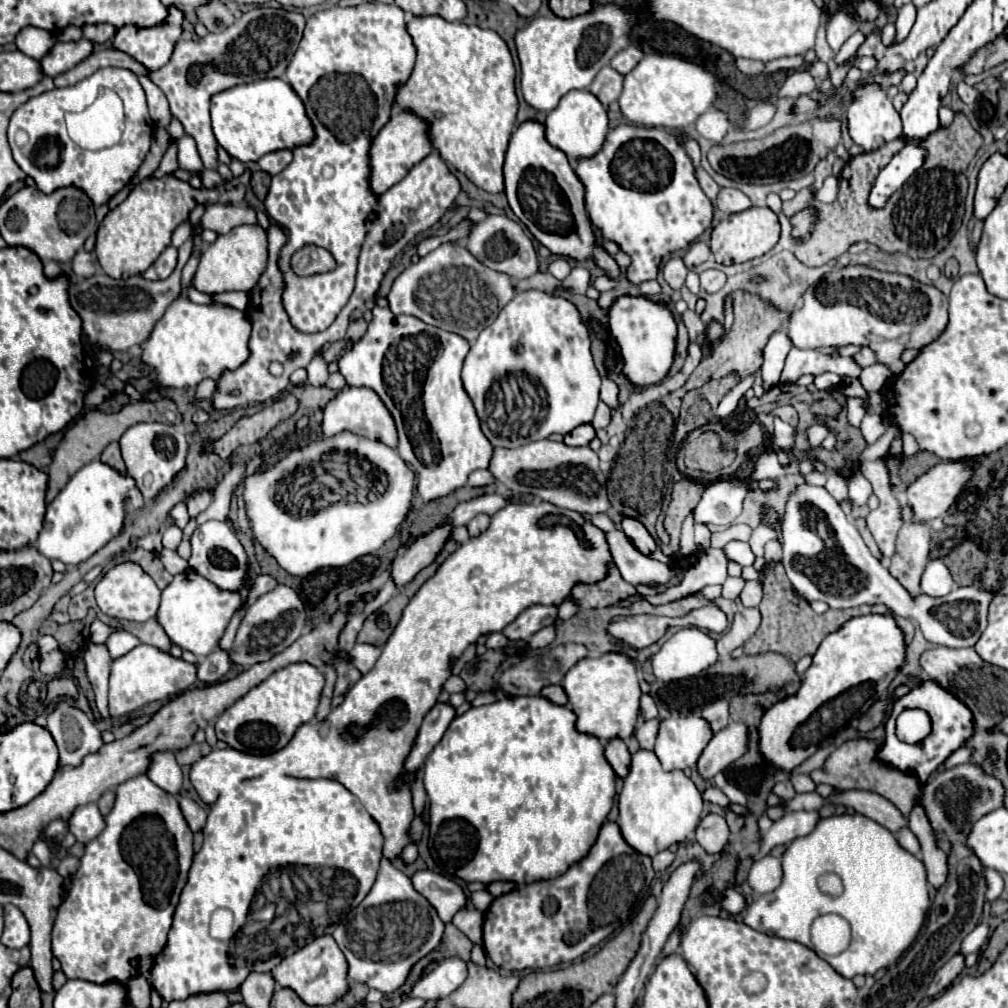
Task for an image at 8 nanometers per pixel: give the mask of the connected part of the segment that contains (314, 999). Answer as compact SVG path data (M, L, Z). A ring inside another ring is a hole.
M324 935L282 959L282 963L274 969L274 979L278 985L294 989L308 1005L332 1005L348 991L348 961L336 941L330 935Z

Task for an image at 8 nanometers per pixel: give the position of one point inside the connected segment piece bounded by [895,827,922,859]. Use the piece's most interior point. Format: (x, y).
(906, 838)

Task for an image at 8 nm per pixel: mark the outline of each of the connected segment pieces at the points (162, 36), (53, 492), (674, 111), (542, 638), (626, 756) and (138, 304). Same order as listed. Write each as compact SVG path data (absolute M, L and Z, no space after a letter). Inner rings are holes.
M168 7L168 17L162 25L150 29L138 29L136 25L124 25L114 35L114 47L132 55L150 71L158 71L172 57L174 45L182 35L184 13L176 7Z
M160 399L160 401L130 401L128 405L124 405L118 413L102 413L98 409L90 409L86 411L82 417L76 419L76 423L72 423L66 433L64 433L64 439L60 441L56 453L54 453L54 459L52 459L52 465L50 465L50 471L48 471L48 491L46 491L46 503L50 503L58 493L60 489L66 485L66 481L70 479L70 473L76 473L82 465L88 465L90 461L98 459L100 453L104 451L104 447L110 443L110 441L118 441L122 437L122 433L136 425L136 423L142 423L142 421L158 421L158 423L166 423L166 417L164 413L172 409L174 413L178 411L176 409L176 403L170 401L170 399Z
M650 53L626 77L618 99L624 117L644 127L682 129L694 123L718 97L718 77L704 65L674 55Z
M554 627L540 629L538 633L534 633L534 635L528 639L528 649L544 649L544 647L548 647L548 645L554 641L554 637L556 637Z
M612 739L606 745L606 759L612 765L614 773L624 779L626 773L628 773L628 769L630 769L630 751L626 749L626 745L624 745L622 739Z
M182 259L174 273L162 281L146 281L142 275L128 277L128 279L112 279L108 275L96 273L88 279L80 279L78 283L70 285L70 303L76 313L82 317L84 333L92 345L110 351L126 351L132 345L144 343L154 325L162 319L168 305L182 295L180 283Z

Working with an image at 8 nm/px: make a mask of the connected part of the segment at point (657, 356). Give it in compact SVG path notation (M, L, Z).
M622 295L614 299L608 309L608 325L612 337L620 347L624 361L622 373L632 385L654 385L668 375L676 351L676 321L666 303L656 303L646 297Z

